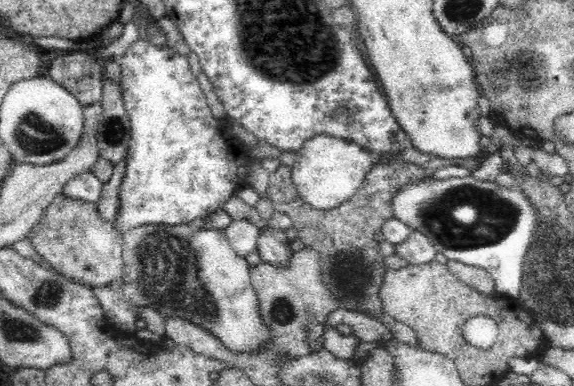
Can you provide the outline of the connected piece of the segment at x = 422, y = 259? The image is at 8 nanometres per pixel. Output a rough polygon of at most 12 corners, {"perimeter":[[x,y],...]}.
{"perimeter":[[413,231],[395,247],[405,265],[427,265],[437,249],[425,233]]}

